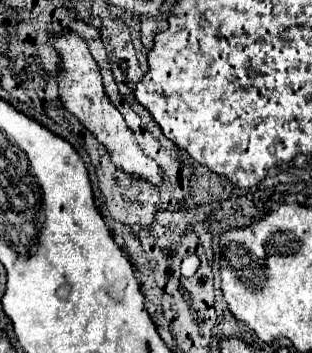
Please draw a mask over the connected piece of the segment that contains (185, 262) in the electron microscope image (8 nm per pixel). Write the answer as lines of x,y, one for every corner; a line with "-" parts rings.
196,255
184,257
184,259
182,259
182,275
184,275
184,277
192,277
192,275
196,273
198,265
200,265
200,259
198,259

